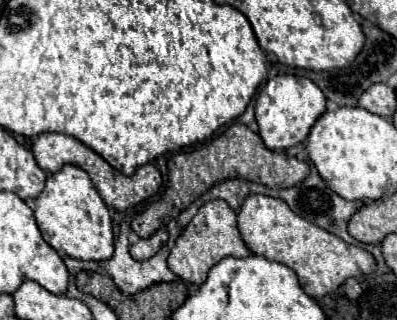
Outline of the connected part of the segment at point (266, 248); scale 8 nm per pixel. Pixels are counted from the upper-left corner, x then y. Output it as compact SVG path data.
M262 194L248 196L238 212L238 230L252 254L280 262L298 274L304 292L322 298L342 286L348 278L370 274L376 268L374 256L358 246L346 244L342 238L314 226L306 218L294 214L280 198Z

